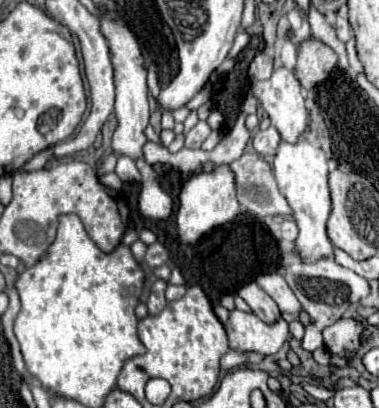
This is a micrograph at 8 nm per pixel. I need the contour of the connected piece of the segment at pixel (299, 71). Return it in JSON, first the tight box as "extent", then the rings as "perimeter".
{"extent":[295,37,337,89],"perimeter":[[[311,37],[297,49],[295,75],[305,89],[323,83],[337,65],[337,55],[323,41]]]}

